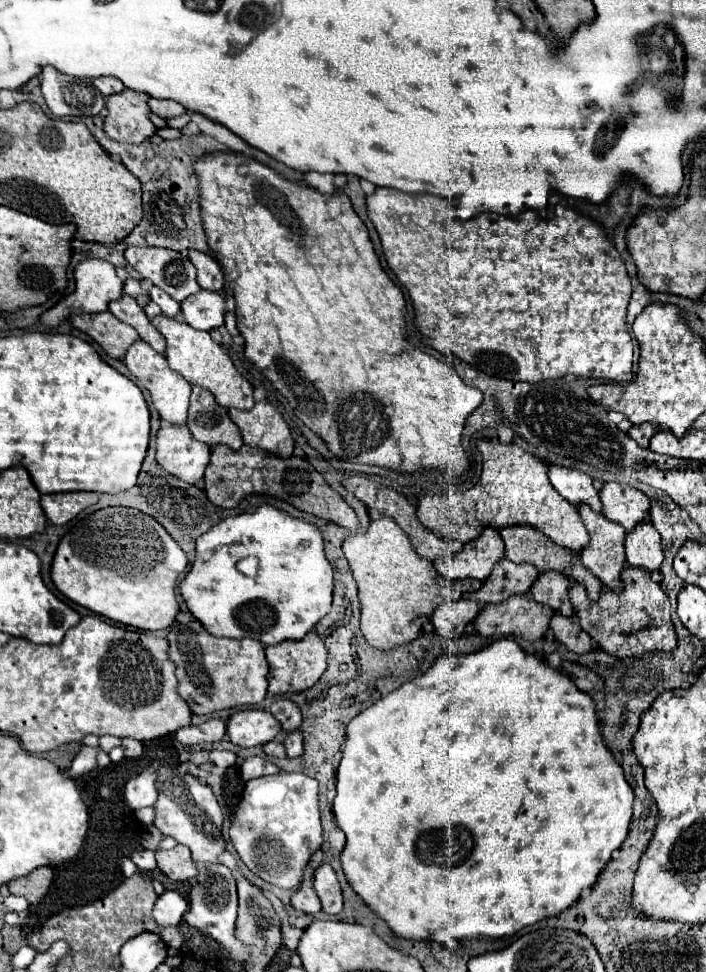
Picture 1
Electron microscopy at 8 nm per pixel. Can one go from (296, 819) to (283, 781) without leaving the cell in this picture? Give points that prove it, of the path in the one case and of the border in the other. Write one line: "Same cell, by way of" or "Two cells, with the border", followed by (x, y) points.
Same cell, by way of (294, 822), (279, 805)

